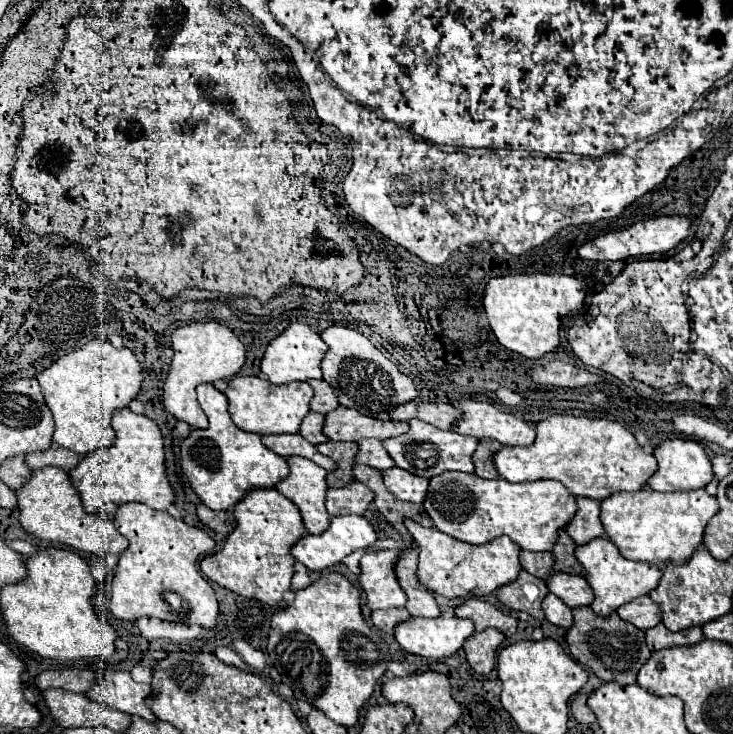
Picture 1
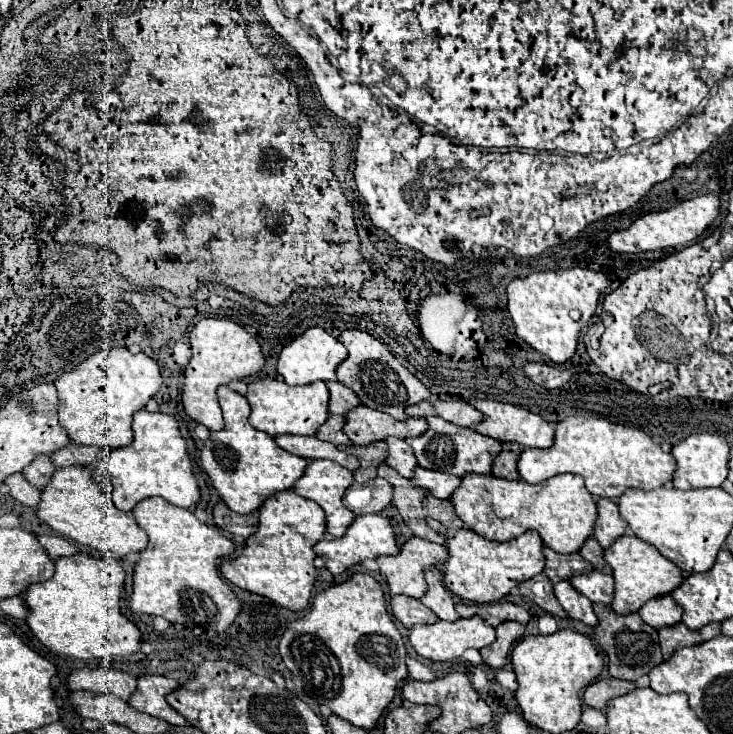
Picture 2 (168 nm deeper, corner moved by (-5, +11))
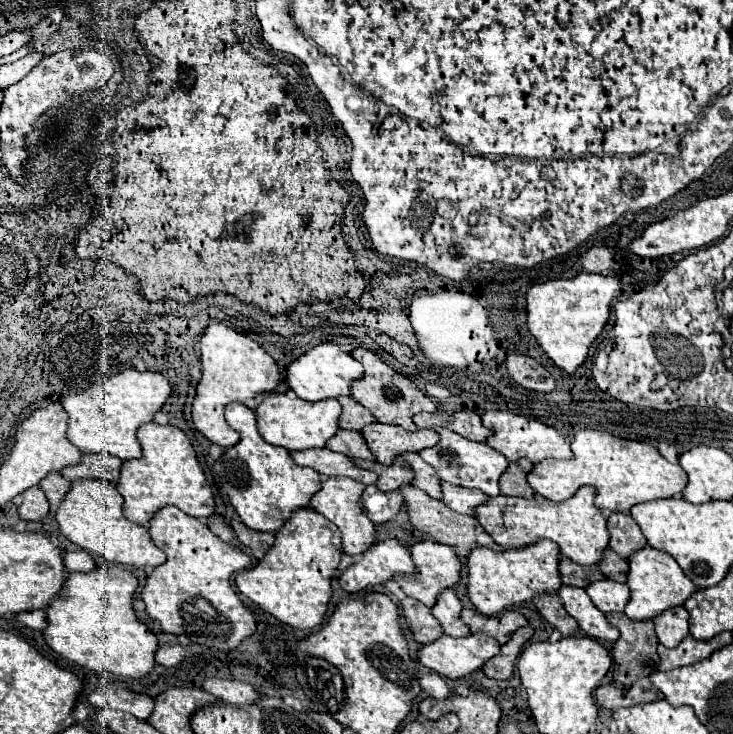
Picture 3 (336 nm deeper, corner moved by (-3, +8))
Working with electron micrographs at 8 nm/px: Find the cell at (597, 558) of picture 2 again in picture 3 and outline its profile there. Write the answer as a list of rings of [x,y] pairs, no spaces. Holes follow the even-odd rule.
[[[607,549],[605,551],[605,559],[599,565],[599,569],[603,571],[605,577],[609,577],[613,581],[619,581],[619,583],[625,583],[627,581],[627,573],[629,573],[629,561],[625,561],[623,557],[617,557],[615,551]]]

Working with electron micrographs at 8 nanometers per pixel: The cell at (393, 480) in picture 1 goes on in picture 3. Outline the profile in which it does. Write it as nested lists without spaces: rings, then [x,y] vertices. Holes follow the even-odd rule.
[[[443,483],[441,487],[443,487],[443,503],[463,515],[475,515],[475,509],[491,499],[489,495],[485,495],[483,491],[477,491],[477,489],[453,487],[449,483]]]

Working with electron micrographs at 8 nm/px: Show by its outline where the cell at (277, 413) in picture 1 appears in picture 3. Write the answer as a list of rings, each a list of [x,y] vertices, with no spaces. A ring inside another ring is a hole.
[[[269,393],[265,401],[257,407],[255,415],[257,415],[259,433],[263,439],[267,439],[267,443],[285,447],[287,451],[303,451],[303,449],[317,449],[317,447],[321,449],[339,431],[341,405],[337,399],[309,403],[293,395]]]

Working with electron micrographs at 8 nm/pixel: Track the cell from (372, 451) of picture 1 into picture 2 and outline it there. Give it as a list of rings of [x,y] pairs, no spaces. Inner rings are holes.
[[[393,436],[385,438],[385,444],[389,448],[389,456],[387,456],[385,462],[391,468],[395,468],[401,476],[411,478],[413,476],[413,470],[417,466],[417,460],[415,460],[415,456],[411,452],[411,446],[405,444],[401,438],[393,438]]]

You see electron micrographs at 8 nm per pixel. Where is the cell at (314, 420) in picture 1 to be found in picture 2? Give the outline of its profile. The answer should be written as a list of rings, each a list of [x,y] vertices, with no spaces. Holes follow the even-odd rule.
[[[329,414],[327,420],[323,422],[323,426],[317,430],[317,438],[319,440],[327,440],[327,442],[333,442],[335,446],[343,446],[343,444],[351,444],[351,440],[343,434],[341,430],[341,424],[343,424],[343,416],[335,416],[335,414]]]

